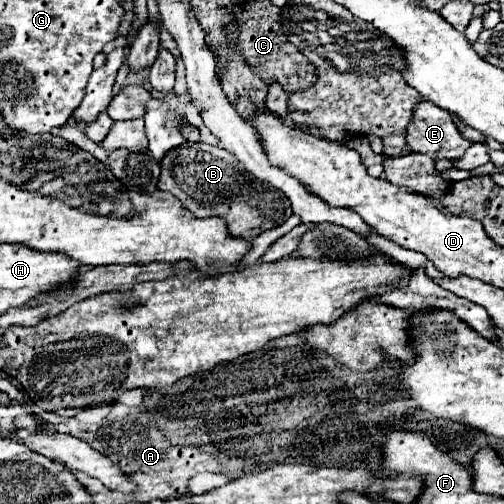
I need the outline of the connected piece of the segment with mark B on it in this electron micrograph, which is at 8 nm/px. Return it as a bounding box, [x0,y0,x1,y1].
[159,143,293,239]

